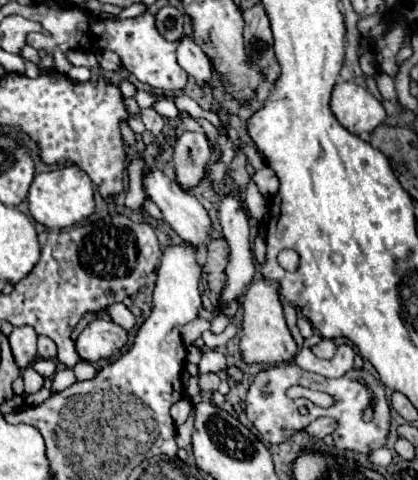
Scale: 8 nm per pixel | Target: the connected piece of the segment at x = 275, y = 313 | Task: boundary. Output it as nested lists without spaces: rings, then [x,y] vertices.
[[[266,278],[252,282],[244,294],[242,310],[244,310],[242,332],[240,332],[242,358],[246,362],[266,362],[266,364],[290,362],[298,346],[286,328],[286,320],[282,314],[282,302],[280,302],[280,284],[274,280],[266,280]]]

